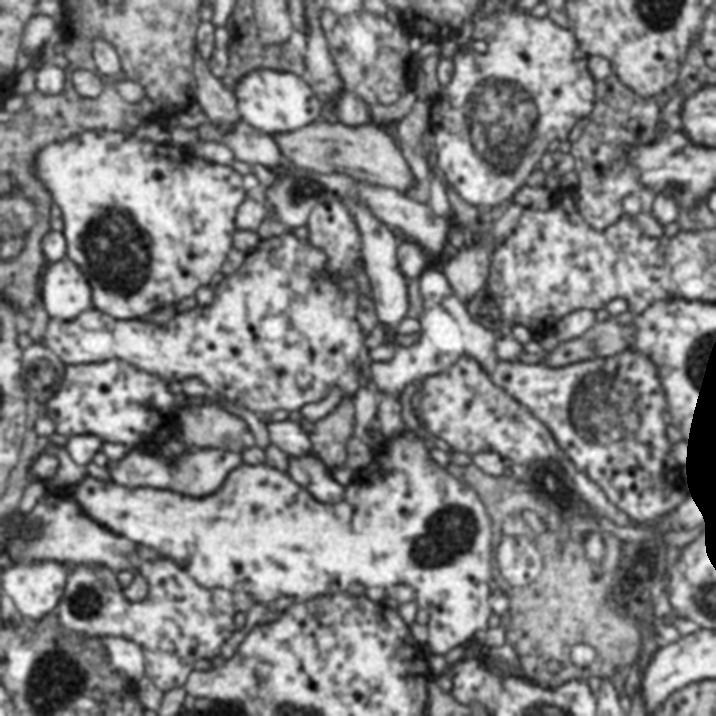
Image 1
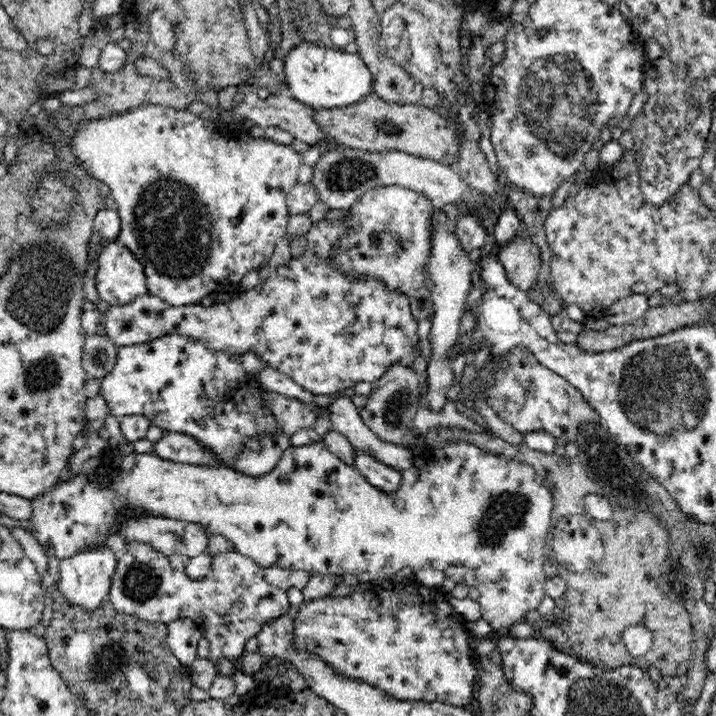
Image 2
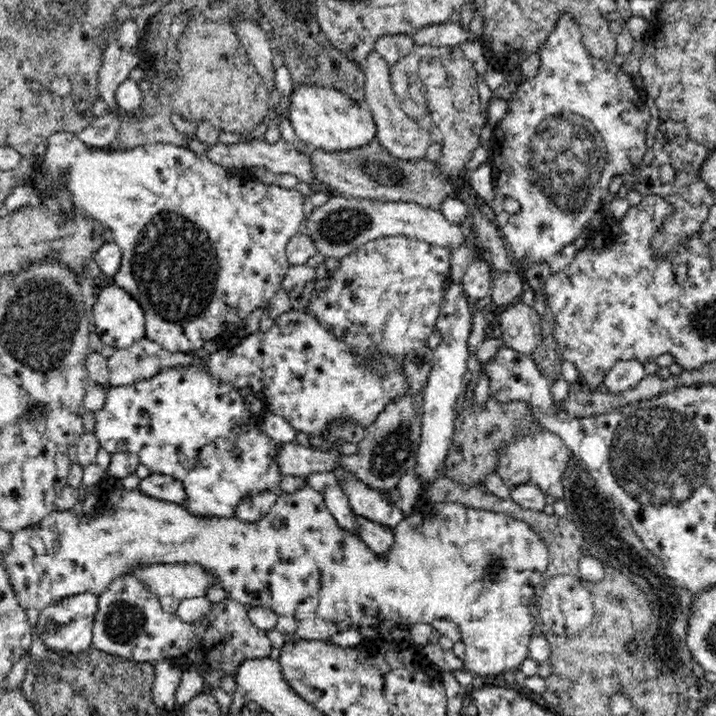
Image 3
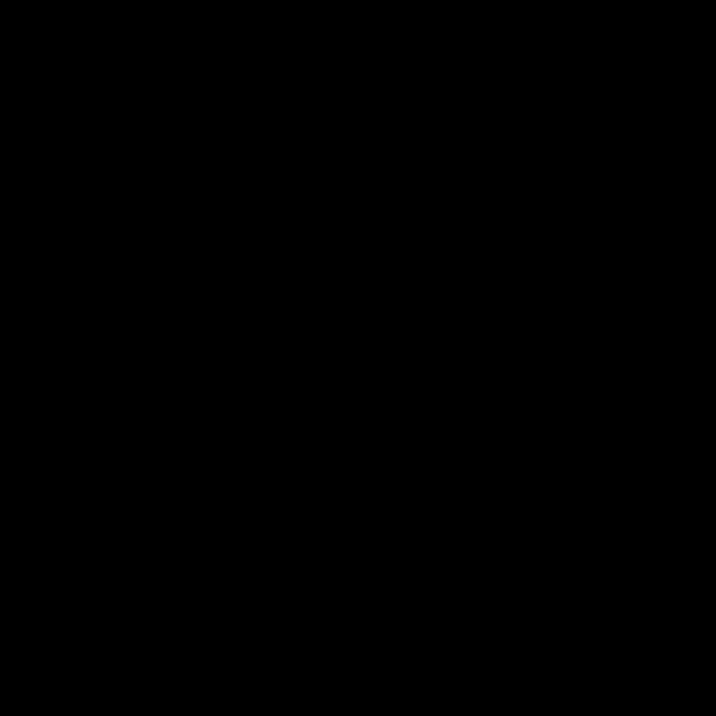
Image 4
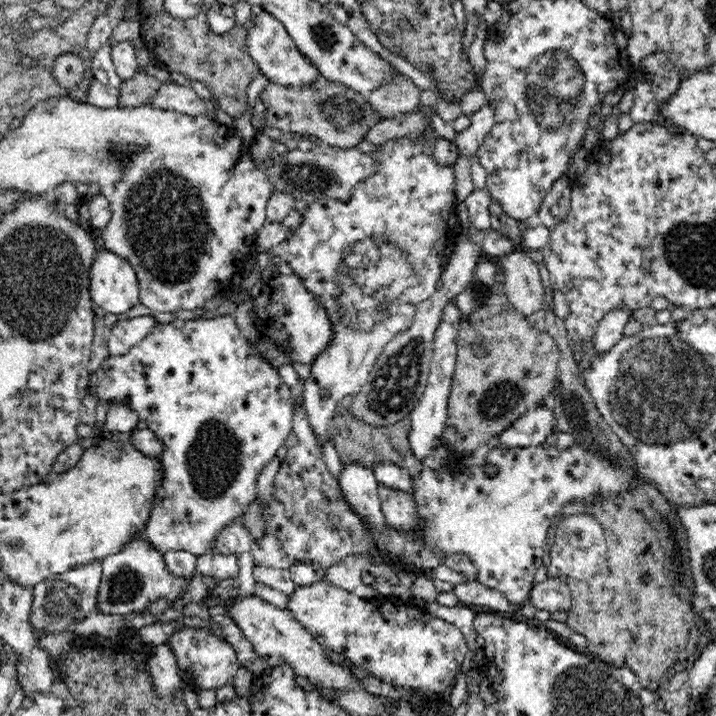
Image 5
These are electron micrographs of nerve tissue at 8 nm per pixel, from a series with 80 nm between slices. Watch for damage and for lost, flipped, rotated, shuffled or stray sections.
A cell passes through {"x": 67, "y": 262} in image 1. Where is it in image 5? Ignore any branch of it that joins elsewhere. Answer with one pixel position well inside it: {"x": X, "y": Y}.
{"x": 113, "y": 287}

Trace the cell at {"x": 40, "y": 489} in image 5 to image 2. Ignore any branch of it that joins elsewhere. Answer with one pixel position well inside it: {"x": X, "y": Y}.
{"x": 472, "y": 509}

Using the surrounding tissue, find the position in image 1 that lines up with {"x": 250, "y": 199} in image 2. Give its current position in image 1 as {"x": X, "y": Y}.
{"x": 192, "y": 218}

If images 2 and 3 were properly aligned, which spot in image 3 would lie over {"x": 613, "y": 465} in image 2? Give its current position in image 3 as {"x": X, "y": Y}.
{"x": 605, "y": 528}

